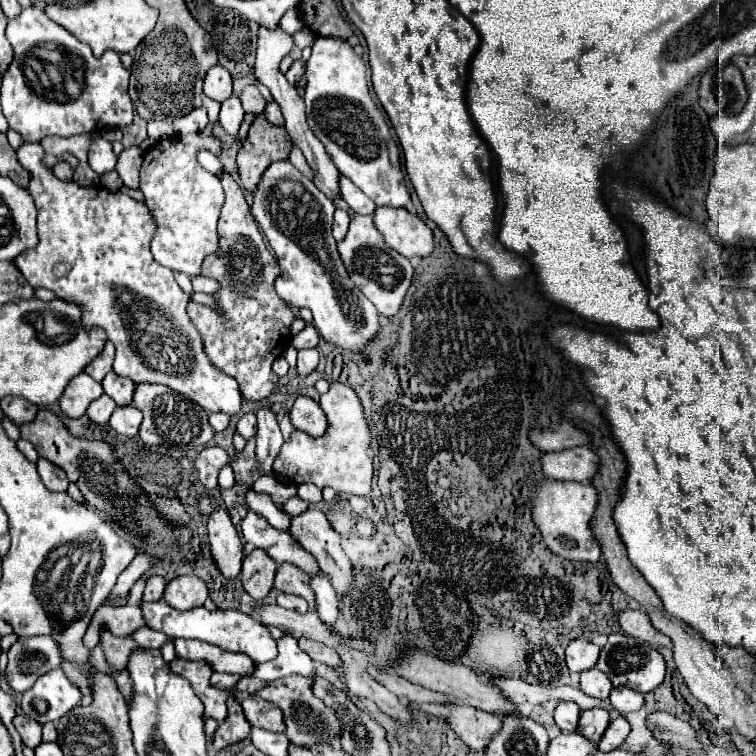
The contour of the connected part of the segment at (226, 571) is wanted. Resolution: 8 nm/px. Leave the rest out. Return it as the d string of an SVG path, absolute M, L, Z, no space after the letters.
M219 507L209 517L209 549L219 573L227 579L235 579L241 573L243 545L237 529L231 523L229 513Z

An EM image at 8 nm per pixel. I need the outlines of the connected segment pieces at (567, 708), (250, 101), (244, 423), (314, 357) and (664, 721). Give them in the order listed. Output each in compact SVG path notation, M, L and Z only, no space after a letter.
M561 701L557 703L555 711L553 711L553 717L555 717L555 723L559 729L569 729L569 731L575 731L577 729L577 719L579 719L579 705L577 703L571 703L571 701Z
M255 85L245 87L245 91L241 93L241 103L243 103L243 109L247 113L253 113L253 115L261 115L265 111L265 105L267 105L267 101L261 97L261 93L257 91Z
M245 413L241 419L239 419L239 423L237 423L237 433L243 437L243 439L251 439L251 437L255 437L255 433L257 433L257 417L255 417L255 413Z
M301 349L299 359L297 359L297 371L299 375L309 375L317 363L319 363L319 351L317 349Z
M651 713L647 715L647 727L651 729L653 737L665 743L673 743L677 747L685 747L691 751L699 751L701 745L695 737L695 731L689 723L669 715L669 713Z

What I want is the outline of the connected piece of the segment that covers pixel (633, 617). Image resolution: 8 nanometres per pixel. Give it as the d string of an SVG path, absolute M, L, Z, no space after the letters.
M623 611L623 613L619 613L619 625L621 625L623 633L637 637L637 639L649 643L649 645L657 645L657 647L671 645L671 639L667 635L663 635L661 631L657 631L643 611Z

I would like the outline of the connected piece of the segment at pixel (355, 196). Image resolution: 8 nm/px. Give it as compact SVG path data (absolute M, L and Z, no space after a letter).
M341 177L341 193L343 193L343 199L347 201L347 205L359 213L359 215L373 215L377 205L365 197L357 187L353 187L353 183L349 183L349 179L343 179Z

